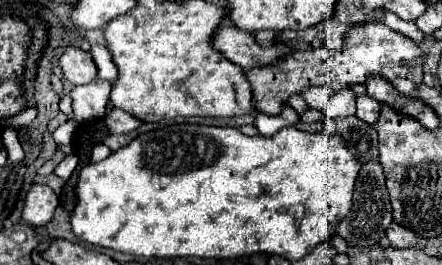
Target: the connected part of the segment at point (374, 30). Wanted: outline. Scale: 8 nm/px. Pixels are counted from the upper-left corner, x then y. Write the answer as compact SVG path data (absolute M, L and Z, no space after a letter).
M369 22L351 28L343 48L337 52L327 48L305 50L305 52L297 50L291 52L285 60L281 58L271 66L245 70L245 76L251 82L251 88L255 90L253 94L255 94L257 110L275 116L281 114L289 96L301 94L301 90L305 88L327 84L335 92L339 92L353 84L365 84L369 76L381 76L389 80L397 92L407 94L407 98L417 98L417 88L423 84L423 72L425 72L423 64L425 64L425 54L417 42L387 28L381 22Z

